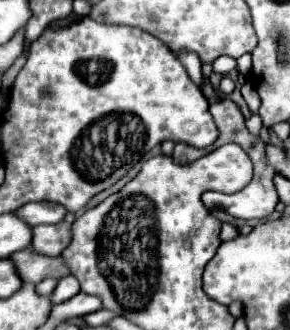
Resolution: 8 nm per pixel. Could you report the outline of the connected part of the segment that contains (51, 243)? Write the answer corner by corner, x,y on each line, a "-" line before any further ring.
67,222
51,226
35,226
31,248
43,256
59,256
61,250
69,244
69,240
71,240
71,224

